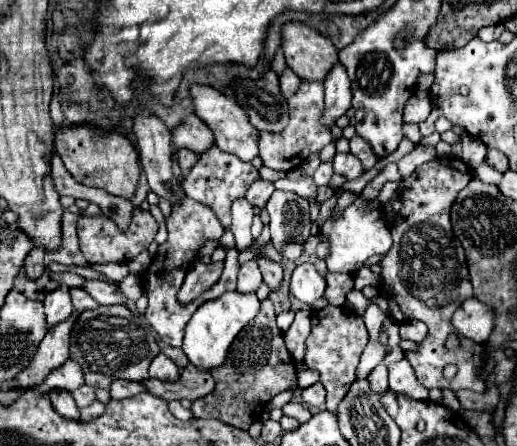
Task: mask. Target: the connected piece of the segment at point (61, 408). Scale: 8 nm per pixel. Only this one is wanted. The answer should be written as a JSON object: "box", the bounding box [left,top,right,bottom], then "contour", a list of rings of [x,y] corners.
{"box":[49,389,79,421],"contour":[[[55,389],[53,393],[49,393],[49,399],[51,399],[53,409],[55,409],[59,415],[63,415],[63,417],[67,417],[67,419],[75,419],[75,421],[79,419],[79,409],[75,407],[75,401],[73,401],[71,393],[65,393],[65,391]]]}

